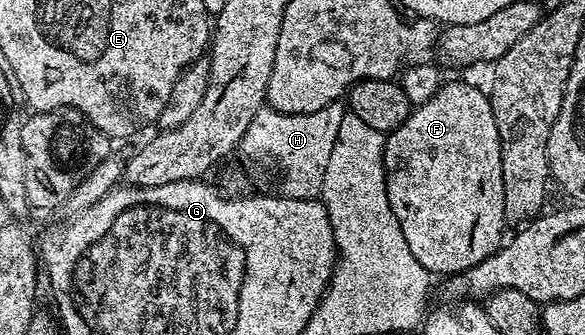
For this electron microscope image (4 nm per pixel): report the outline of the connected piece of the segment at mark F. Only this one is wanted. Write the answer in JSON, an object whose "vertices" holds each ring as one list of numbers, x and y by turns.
{"vertices":[[445,82,442,83,441,88,435,94,435,98,427,98,427,102,416,105,406,121,386,135,385,189,387,190,391,210,403,226,403,238,407,238,407,246,411,246,411,254,415,254,419,266,423,266,431,274,437,274,437,272,449,272,448,274,466,272,471,266,479,266,479,262,483,262,488,256,495,254,503,243,507,225,505,222,505,199,503,198,501,143,499,142,499,130,495,126,495,114,491,110,488,95,482,89,480,92,473,84,449,84,449,82]]}

